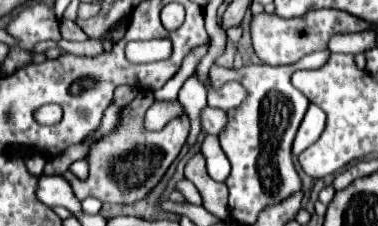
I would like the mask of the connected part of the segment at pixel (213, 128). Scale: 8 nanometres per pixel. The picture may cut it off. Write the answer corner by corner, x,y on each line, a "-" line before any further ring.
205,108
201,116
203,116
203,130
207,130
207,134
219,136
219,132
223,132
223,128
227,126
227,114
223,110

